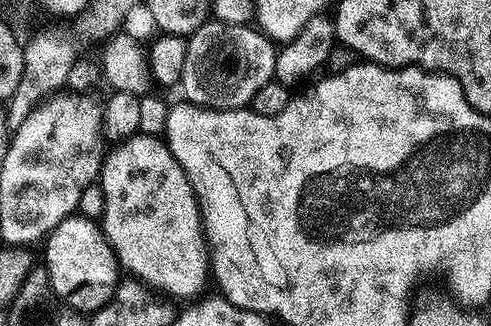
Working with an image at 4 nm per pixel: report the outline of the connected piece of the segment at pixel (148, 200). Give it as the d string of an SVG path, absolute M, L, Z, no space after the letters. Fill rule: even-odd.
M135 134L127 137L121 142L113 145L114 149L105 153L102 170L100 173L100 187L102 193L106 195L106 209L100 221L100 227L104 235L108 238L112 246L119 265L123 269L126 268L131 277L141 280L144 284L159 290L161 293L167 294L169 297L174 296L190 296L186 298L194 298L203 291L206 280L208 284L208 269L210 267L210 258L206 247L206 235L202 233L202 213L198 210L198 196L192 190L192 186L188 182L188 178L184 174L184 170L180 166L180 162L176 162L176 158L170 153L170 145L165 139L156 136L144 136Z

